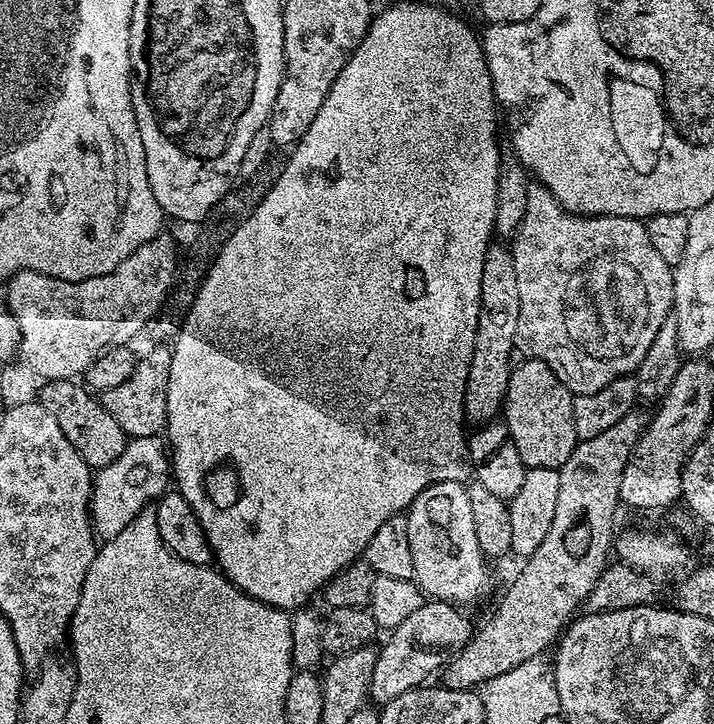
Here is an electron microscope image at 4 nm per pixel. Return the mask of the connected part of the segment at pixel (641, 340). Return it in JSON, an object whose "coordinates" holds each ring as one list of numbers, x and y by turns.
{"coordinates":[[532,182,528,185,526,218,522,218,522,226,516,231,516,235,511,237,510,247,514,258,514,275,518,278,518,326,515,347,519,351,521,348,525,357,546,362,546,366,554,370,554,374,573,394,594,394,619,376,635,373,642,358,646,358,646,350,650,350,650,342,654,342,654,334,658,334,662,322,669,319,672,310,674,268,666,262,666,258,658,254,658,250,654,250,654,246,650,246,647,227,641,221,625,216,575,216,552,197,545,184]]}

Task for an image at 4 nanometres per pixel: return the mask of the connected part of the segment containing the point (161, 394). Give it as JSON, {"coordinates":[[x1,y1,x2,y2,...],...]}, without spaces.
{"coordinates":[[166,343,149,350,136,361,136,372,122,382,122,386,114,386,114,390,99,393,100,405,108,411,110,418,122,426,125,436,160,436,165,431,168,415,166,414,166,390,170,382,171,347]]}

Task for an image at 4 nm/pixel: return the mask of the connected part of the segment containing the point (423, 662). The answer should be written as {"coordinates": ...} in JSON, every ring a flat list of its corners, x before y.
{"coordinates":[[429,599,402,626,391,629,387,633,388,641,379,645,374,666,374,678,368,687,371,703,383,706,398,694,406,694,406,690,414,690,425,683,427,676,441,671,448,661,466,647,472,637,474,624,468,621,467,611,457,605,448,604,445,600]]}

